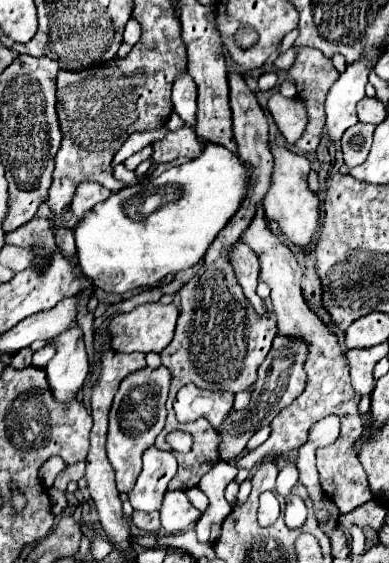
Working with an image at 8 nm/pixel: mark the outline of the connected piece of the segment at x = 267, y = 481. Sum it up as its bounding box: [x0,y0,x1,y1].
[249,462,277,498]

